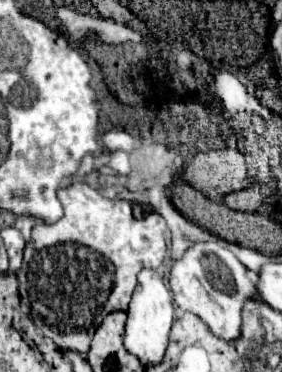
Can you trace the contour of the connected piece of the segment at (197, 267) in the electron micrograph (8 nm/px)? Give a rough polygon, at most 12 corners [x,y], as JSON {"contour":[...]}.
{"contour":[[216,241],[192,243],[170,269],[174,301],[220,339],[240,337],[256,293]]}

